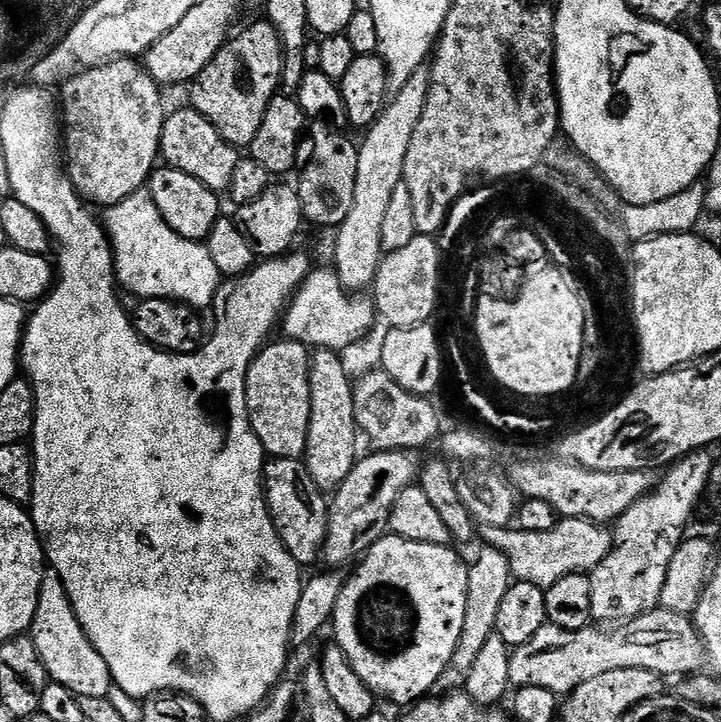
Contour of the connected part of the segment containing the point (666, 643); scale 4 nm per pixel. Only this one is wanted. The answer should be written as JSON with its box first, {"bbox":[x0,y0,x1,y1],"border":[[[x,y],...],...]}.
{"bbox":[510,606,705,694],"border":[[[660,606],[611,630],[605,630],[600,626],[589,626],[577,632],[571,632],[553,624],[544,624],[542,630],[538,630],[538,634],[530,638],[530,642],[511,649],[510,685],[513,689],[542,686],[542,690],[570,694],[575,688],[582,686],[582,682],[590,682],[590,678],[610,674],[610,670],[650,670],[665,678],[671,678],[671,676],[683,678],[699,673],[705,664],[704,640],[698,634],[695,623],[687,615],[669,612]]]}

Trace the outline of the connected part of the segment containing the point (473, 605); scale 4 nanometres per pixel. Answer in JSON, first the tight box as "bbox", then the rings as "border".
{"bbox":[435,547,514,694],"border":[[[481,547],[476,561],[468,564],[468,581],[466,582],[466,618],[462,618],[462,634],[458,638],[458,646],[442,674],[438,678],[435,691],[440,694],[451,694],[463,689],[470,678],[470,670],[474,670],[474,661],[482,651],[482,646],[491,636],[496,635],[498,610],[502,607],[502,598],[506,598],[506,590],[514,583],[510,570],[510,562],[506,554],[497,548]]]}

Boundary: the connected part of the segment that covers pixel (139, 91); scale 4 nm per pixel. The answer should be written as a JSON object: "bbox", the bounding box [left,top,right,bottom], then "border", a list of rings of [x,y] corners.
{"bbox":[58,58,166,206],"border":[[[113,58],[97,68],[86,68],[65,80],[58,92],[66,171],[76,193],[92,206],[111,206],[130,198],[130,194],[147,185],[161,159],[160,139],[166,115],[164,100],[160,97],[161,85],[137,61],[136,65],[134,61],[124,59]]]}

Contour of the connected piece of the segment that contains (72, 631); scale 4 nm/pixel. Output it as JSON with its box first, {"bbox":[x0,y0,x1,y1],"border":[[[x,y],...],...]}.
{"bbox":[30,571,114,698],"border":[[[45,571],[42,586],[38,590],[38,610],[34,610],[34,622],[30,629],[34,646],[38,646],[38,658],[48,671],[51,683],[66,686],[80,698],[109,698],[114,685],[106,658],[90,642],[76,617],[74,606],[66,594],[66,586],[57,572]]]}

